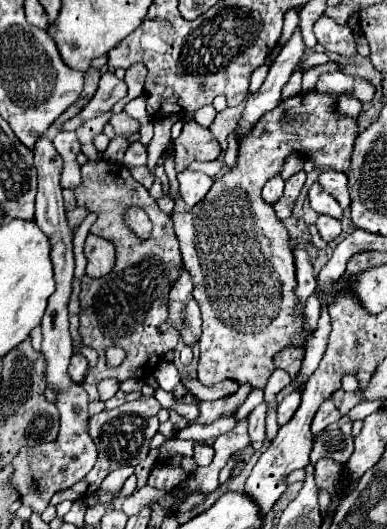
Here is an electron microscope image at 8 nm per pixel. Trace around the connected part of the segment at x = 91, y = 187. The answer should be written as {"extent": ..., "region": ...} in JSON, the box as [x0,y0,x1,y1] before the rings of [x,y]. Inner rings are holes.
{"extent":[73,160,181,384],"region":[[[91,160],[81,166],[81,184],[73,190],[77,206],[87,208],[89,212],[97,214],[95,224],[91,226],[91,234],[101,236],[113,242],[117,250],[115,268],[103,278],[81,278],[81,338],[83,344],[93,348],[99,354],[99,362],[93,370],[89,370],[85,382],[99,384],[105,378],[117,378],[119,382],[135,378],[141,380],[149,372],[155,370],[159,360],[177,346],[179,332],[167,330],[161,332],[159,326],[167,320],[167,292],[173,282],[181,274],[181,252],[179,240],[173,232],[171,218],[159,210],[155,198],[149,196],[147,188],[141,186],[129,172],[125,164],[107,162],[107,160]],[[129,204],[137,204],[149,214],[153,224],[153,234],[149,240],[139,240],[131,236],[131,230],[123,224],[123,212]],[[107,346],[121,346],[127,352],[127,358],[121,366],[109,368],[105,364],[105,348]]]}

